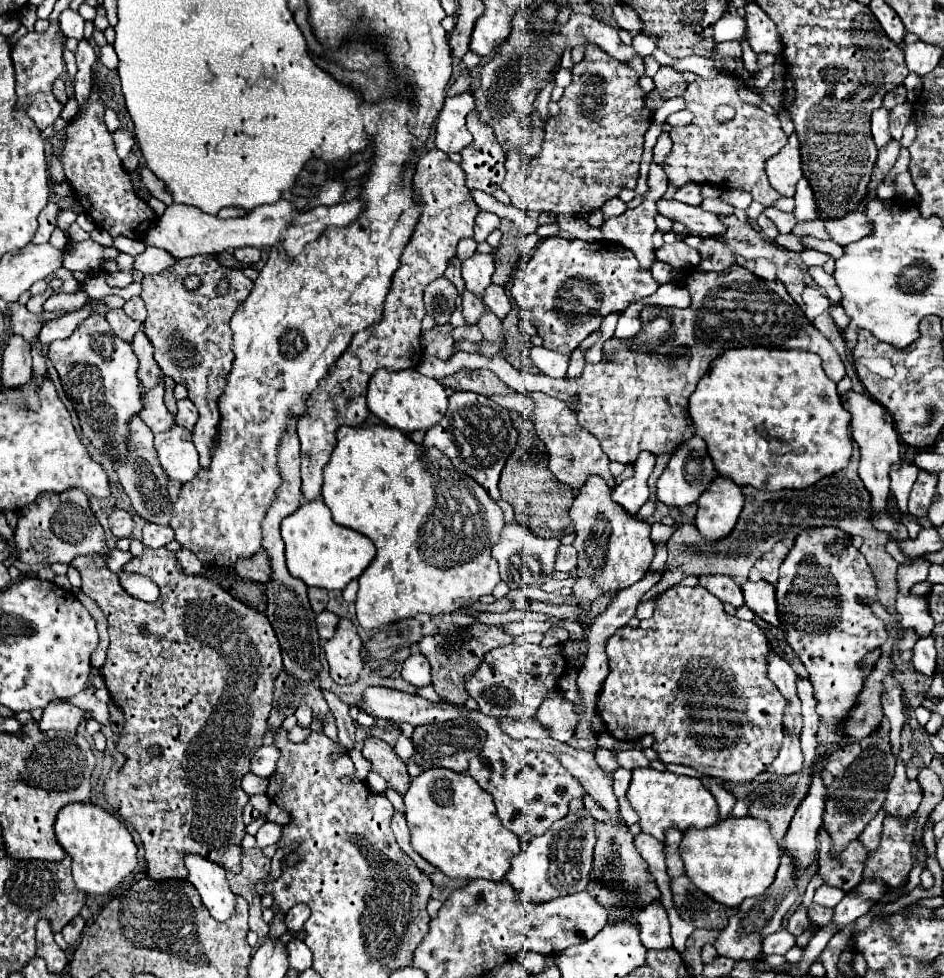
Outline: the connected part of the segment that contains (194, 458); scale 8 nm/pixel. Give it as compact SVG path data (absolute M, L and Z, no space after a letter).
M173 425L169 431L155 435L155 449L159 453L159 461L169 479L177 479L181 483L193 479L199 467L199 453L193 445L191 431L179 425Z

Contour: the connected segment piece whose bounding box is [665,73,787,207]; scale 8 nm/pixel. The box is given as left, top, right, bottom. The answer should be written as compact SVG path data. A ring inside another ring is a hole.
M719 73L715 79L697 79L687 85L683 99L693 113L693 123L687 127L673 127L669 131L673 149L665 157L665 173L671 185L683 187L689 183L713 183L719 189L747 191L763 207L773 207L781 195L769 185L765 175L765 159L775 155L785 143L787 135L781 129L777 115L767 115L763 109L741 101L733 83L733 73ZM729 105L735 109L735 117L719 123L715 109Z

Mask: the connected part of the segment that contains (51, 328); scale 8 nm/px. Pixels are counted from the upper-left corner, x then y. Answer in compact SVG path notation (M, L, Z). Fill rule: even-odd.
M79 309L79 311L67 313L67 315L59 317L59 319L47 321L47 323L43 325L41 333L39 333L41 343L49 345L49 343L53 343L53 341L57 341L57 339L65 339L65 337L69 337L69 335L75 331L77 323L81 323L81 321L87 319L89 315L91 315L91 313L87 313L85 309Z

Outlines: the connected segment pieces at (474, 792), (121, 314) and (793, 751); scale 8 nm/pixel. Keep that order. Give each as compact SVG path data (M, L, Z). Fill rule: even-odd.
M427 769L411 781L405 793L405 817L411 829L411 847L433 867L453 879L489 879L501 881L511 867L511 859L521 853L521 845L513 831L505 829L497 817L493 797L479 787L467 773L455 773L449 769Z
M109 309L105 319L109 321L113 333L119 335L121 339L125 339L125 341L131 341L133 335L141 329L141 323L131 319L123 309Z
M785 735L781 751L777 759L773 761L773 775L775 777L789 777L801 771L803 765L803 755L801 755L801 745L797 737Z

